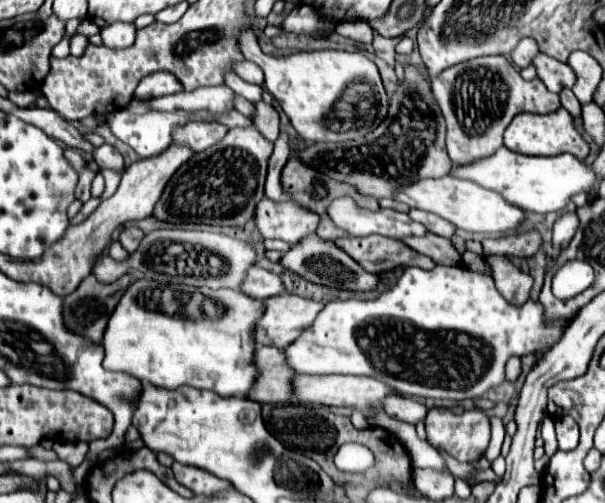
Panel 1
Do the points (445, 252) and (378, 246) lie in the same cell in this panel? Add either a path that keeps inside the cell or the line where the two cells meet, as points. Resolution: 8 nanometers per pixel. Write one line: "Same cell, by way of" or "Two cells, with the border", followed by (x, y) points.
Two cells, with the border (402, 240), (402, 242), (405, 242), (409, 247), (411, 247), (411, 249), (417, 251), (417, 253), (430, 257), (436, 264)

